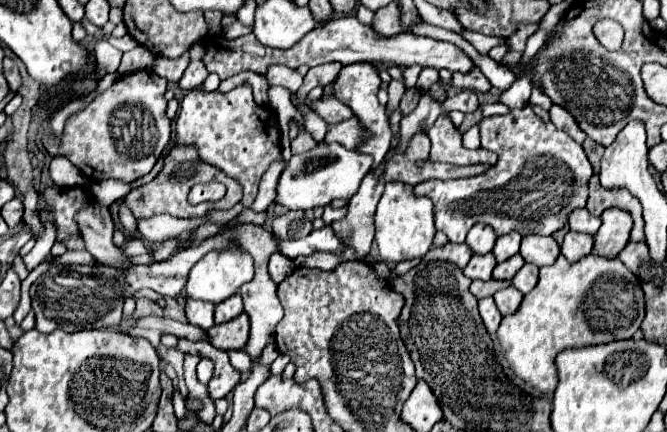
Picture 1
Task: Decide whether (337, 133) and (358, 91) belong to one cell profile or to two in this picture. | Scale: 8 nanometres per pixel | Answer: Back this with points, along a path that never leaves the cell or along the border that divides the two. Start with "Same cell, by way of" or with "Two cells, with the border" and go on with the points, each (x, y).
Two cells, with the border (354, 117), (358, 119), (358, 122), (368, 133), (368, 139), (362, 142), (356, 150)

